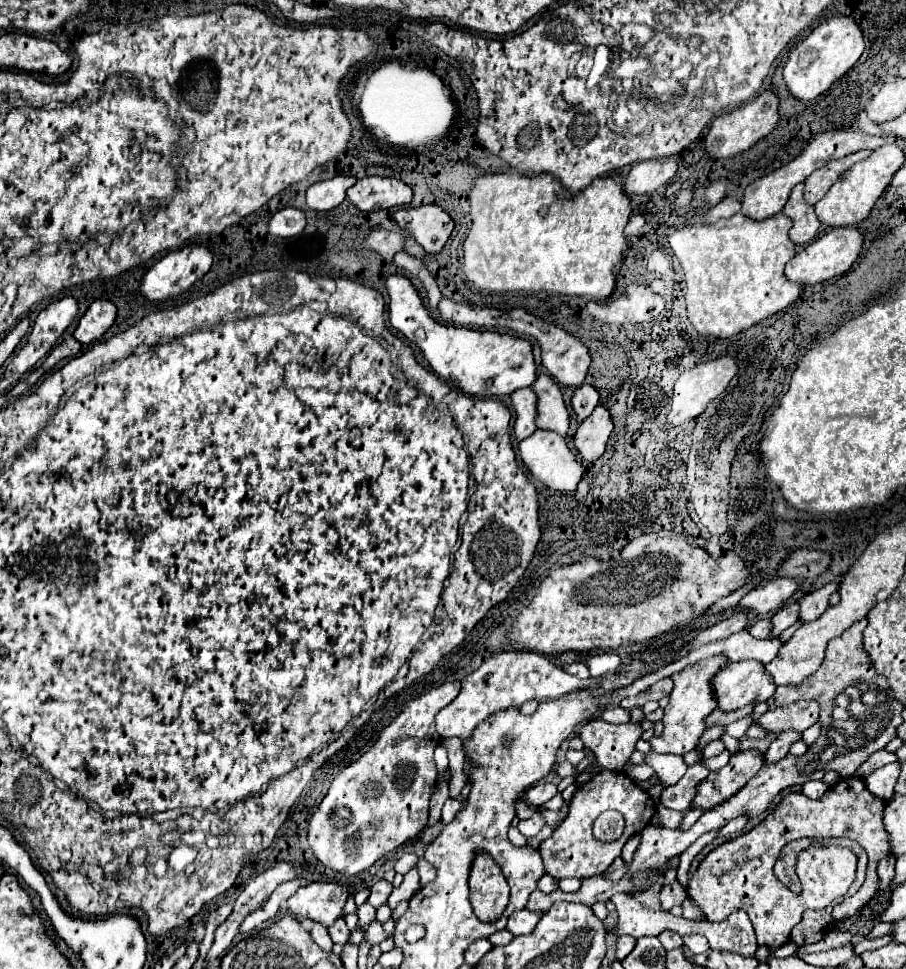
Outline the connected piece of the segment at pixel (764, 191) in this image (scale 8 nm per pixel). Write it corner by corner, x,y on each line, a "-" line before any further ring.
834,130
834,132
824,132
824,134
818,134
806,148
804,152
794,158
792,162
788,162
786,166
774,170
772,174
768,176
762,176
758,180
754,180
746,190
744,190
744,198
742,198
742,214
752,218
752,220
766,220
774,214
778,214
788,196
790,196
790,190
804,182
814,170
822,168
824,164
828,164
830,160
836,160
836,158
844,158
852,152
858,152
858,150
864,150
864,148
870,148
870,150
876,150
880,146
884,146
886,140
880,138
880,136
870,136
870,134
864,134
864,132
854,132
854,130

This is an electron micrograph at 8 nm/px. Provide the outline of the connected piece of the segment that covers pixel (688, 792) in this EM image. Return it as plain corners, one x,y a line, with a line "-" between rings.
702,762
690,766
678,784
668,786
668,788
664,790
664,794
662,794
662,804
668,806
668,808
672,808
672,810
680,810
680,812
688,810
688,806
690,806
690,802
692,802
692,796
696,794
696,786
698,786
708,774
710,774
710,770
708,770

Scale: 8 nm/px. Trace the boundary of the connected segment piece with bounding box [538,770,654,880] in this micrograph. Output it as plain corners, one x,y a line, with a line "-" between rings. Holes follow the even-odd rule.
602,770
594,780
582,784
576,790
576,794
570,802
568,816
554,830
554,834
540,844
538,852
540,852
542,862
544,862
544,872
550,874
556,880
562,880
562,878
590,878
590,876
604,874
606,868
614,862
614,858
618,858
622,854
622,846
626,844
626,840
646,826
648,816
652,814
652,810
654,810
654,800
630,776
626,776
624,772
-
604,810
618,810
626,820
624,834
614,842
600,842
592,834
592,822

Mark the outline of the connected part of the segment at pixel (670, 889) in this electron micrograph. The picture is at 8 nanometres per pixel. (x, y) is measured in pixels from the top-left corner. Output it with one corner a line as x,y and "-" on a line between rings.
674,881
668,886
664,886
660,893
661,907
665,911
670,911
674,906
681,906
687,896
686,889
679,881

